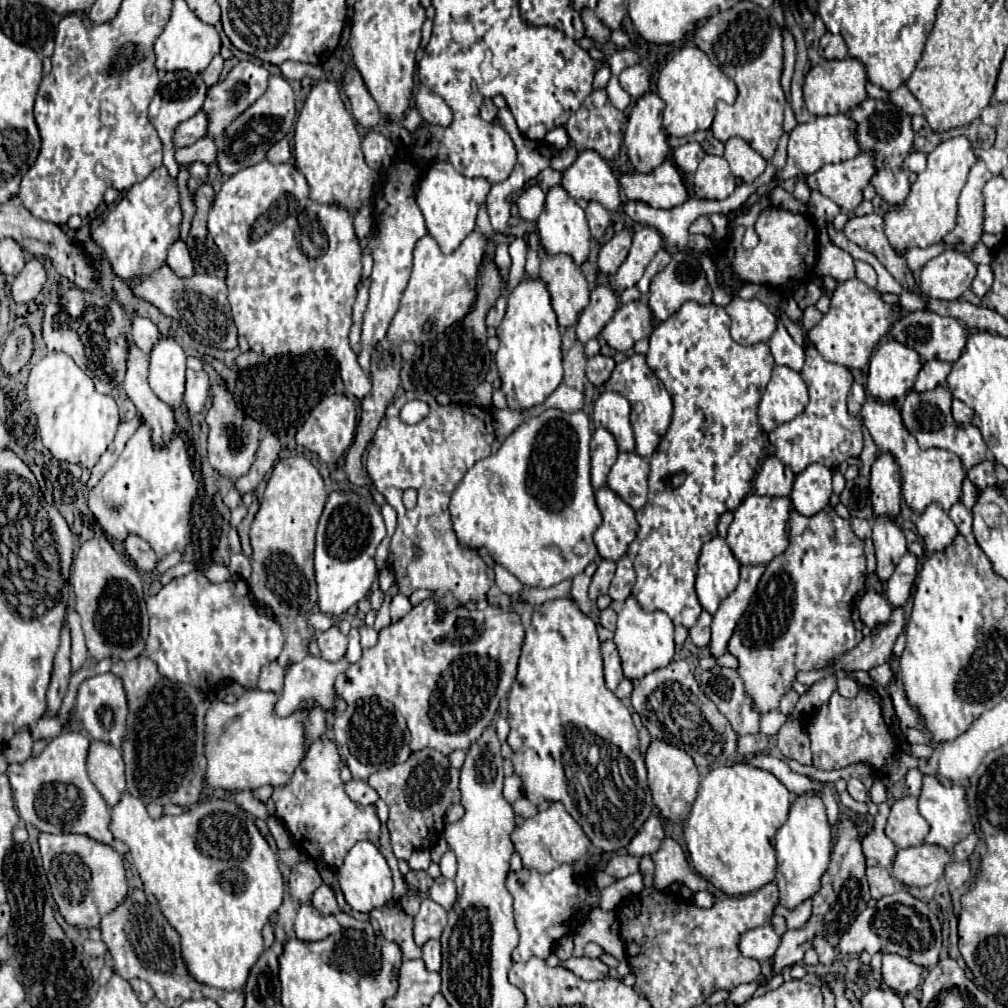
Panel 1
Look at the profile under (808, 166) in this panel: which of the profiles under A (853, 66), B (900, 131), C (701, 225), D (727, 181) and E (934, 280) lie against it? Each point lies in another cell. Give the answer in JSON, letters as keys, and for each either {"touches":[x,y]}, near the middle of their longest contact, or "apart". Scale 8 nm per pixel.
{"A":{"touches":[831,114]},"B":{"touches":[854,131]},"C":"apart","D":"apart","E":"apart"}

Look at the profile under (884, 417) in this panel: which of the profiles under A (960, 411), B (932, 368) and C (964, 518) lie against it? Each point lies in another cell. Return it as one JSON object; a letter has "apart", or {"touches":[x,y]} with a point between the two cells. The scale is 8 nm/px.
{"A":"apart","B":"apart","C":{"touches":[952,505]}}

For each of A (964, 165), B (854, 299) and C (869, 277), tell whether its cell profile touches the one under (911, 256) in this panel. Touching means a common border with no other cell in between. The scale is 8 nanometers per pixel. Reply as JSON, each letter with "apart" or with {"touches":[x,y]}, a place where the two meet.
{"A":{"touches":[921,247]},"B":"apart","C":"apart"}

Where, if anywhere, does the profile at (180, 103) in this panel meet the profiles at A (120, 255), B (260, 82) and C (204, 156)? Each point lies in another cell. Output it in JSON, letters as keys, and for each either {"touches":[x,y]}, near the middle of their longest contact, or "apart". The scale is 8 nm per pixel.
{"A":{"touches":[168,173]},"B":{"touches":[204,98]},"C":{"touches":[174,158]}}

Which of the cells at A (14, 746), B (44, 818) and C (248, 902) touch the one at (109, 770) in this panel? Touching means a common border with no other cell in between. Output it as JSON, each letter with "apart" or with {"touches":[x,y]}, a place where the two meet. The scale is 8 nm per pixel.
{"A":"apart","B":{"touches":[90,778]},"C":{"touches":[118,799]}}

